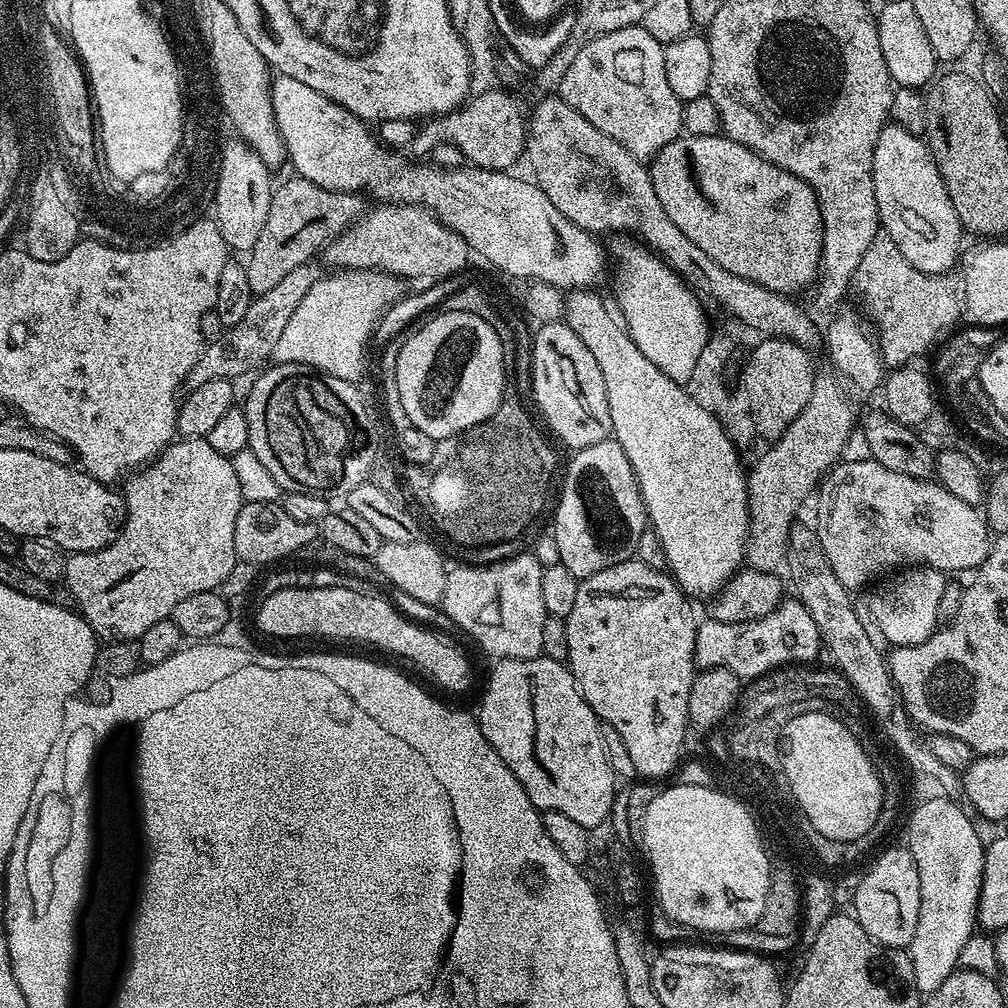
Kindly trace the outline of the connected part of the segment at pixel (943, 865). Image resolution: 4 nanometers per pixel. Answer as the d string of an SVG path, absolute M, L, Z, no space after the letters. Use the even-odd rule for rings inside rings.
M930 802L926 806L922 806L916 816L914 816L914 822L912 822L912 848L914 848L911 856L916 856L914 864L918 868L918 880L919 880L919 912L918 912L918 925L914 930L914 936L911 938L911 942L908 947L908 953L911 958L911 965L914 966L915 984L919 989L921 995L928 995L933 993L938 987L942 986L942 982L957 969L959 965L959 958L961 956L962 947L966 946L966 942L969 938L975 935L978 921L977 921L977 903L980 900L981 894L981 882L982 882L982 870L985 868L985 843L982 842L973 822L968 818L969 813L960 806L954 808L946 802Z

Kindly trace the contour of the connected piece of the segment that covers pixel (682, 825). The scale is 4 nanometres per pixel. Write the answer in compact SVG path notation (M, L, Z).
M673 783L673 788L657 791L654 802L644 812L644 848L656 883L659 911L665 912L678 926L719 934L756 925L771 891L771 862L762 840L754 838L751 821L726 793L706 786Z

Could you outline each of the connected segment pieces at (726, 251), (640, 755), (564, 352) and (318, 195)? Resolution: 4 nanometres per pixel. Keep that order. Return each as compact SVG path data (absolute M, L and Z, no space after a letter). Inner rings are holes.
M726 134L719 136L690 136L681 135L679 140L670 142L658 150L658 154L650 161L650 171L652 174L652 185L654 194L658 194L658 202L662 202L662 210L666 210L666 215L670 217L670 222L694 242L705 254L710 254L722 270L730 270L730 274L738 274L738 278L746 278L750 282L758 282L758 286L766 286L766 290L781 292L783 296L792 298L803 288L811 289L815 285L820 274L820 255L822 254L822 244L824 242L824 223L822 222L822 210L814 190L802 178L790 174L786 170L779 168L777 164L771 164L766 158L762 158L754 150L734 142Z
M633 558L618 566L598 570L598 574L581 580L578 586L578 598L574 601L574 610L570 610L566 621L568 626L568 659L566 663L572 669L572 677L576 679L576 684L580 687L582 698L586 698L586 702L592 707L594 714L600 721L609 724L614 730L618 730L618 738L622 738L622 742L626 742L626 750L630 753L637 773L644 778L668 775L671 777L677 771L682 760L683 735L689 726L690 686L698 671L694 658L694 638L696 637L698 616L692 613L692 604L693 601L685 596L683 590L676 585L675 580L667 571L659 572Z
M544 322L535 329L532 337L532 396L545 422L552 427L551 435L556 435L571 450L594 446L612 436L602 370L598 370L594 354L586 350L582 338L578 338L568 324Z
M293 175L272 194L270 214L266 214L266 226L262 235L247 253L246 267L250 278L250 290L259 294L278 286L294 266L309 263L315 254L323 253L326 245L338 234L342 234L365 211L363 195L355 192L326 190L309 180Z

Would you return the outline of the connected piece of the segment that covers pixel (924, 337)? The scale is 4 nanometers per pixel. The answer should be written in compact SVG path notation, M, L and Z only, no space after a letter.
M878 234L870 250L862 254L851 287L876 323L880 359L892 370L911 365L915 356L922 355L932 343L935 345L945 333L955 329L956 319L961 319L964 310L964 281L959 275L935 276L914 270L894 238L883 234Z

